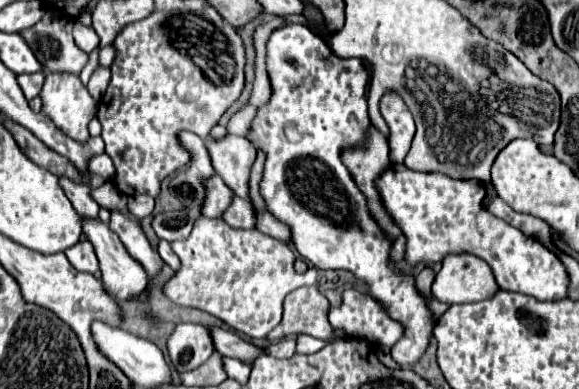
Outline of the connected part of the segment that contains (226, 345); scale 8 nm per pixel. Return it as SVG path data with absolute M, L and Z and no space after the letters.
M208 326L208 332L212 336L214 350L220 352L222 356L240 356L240 360L256 360L262 356L262 350L244 342L238 334L228 332L220 326Z

